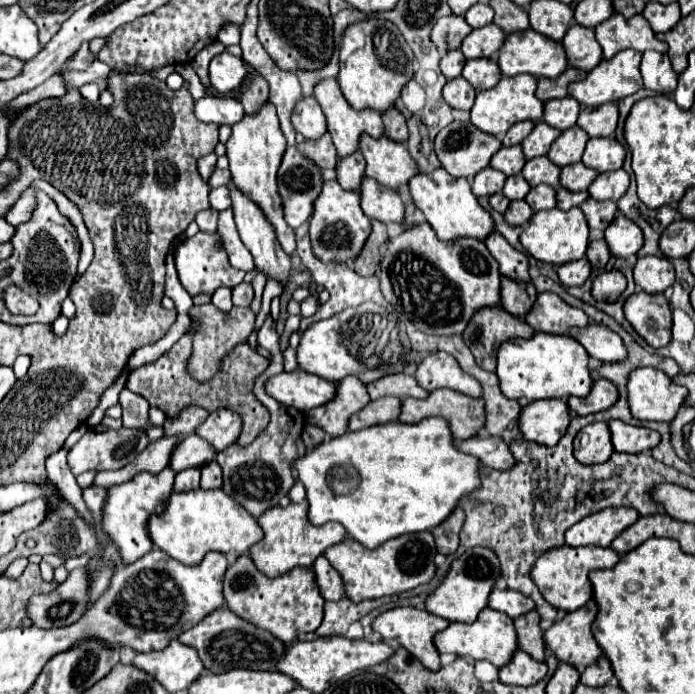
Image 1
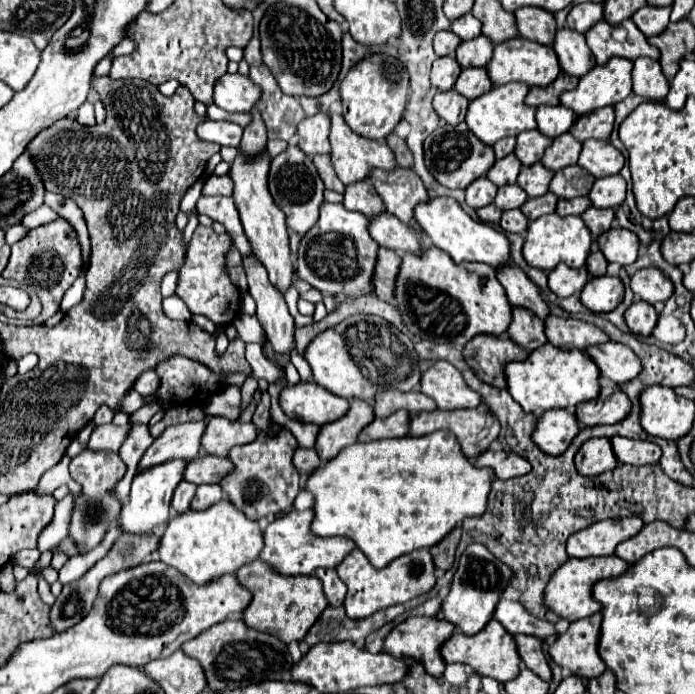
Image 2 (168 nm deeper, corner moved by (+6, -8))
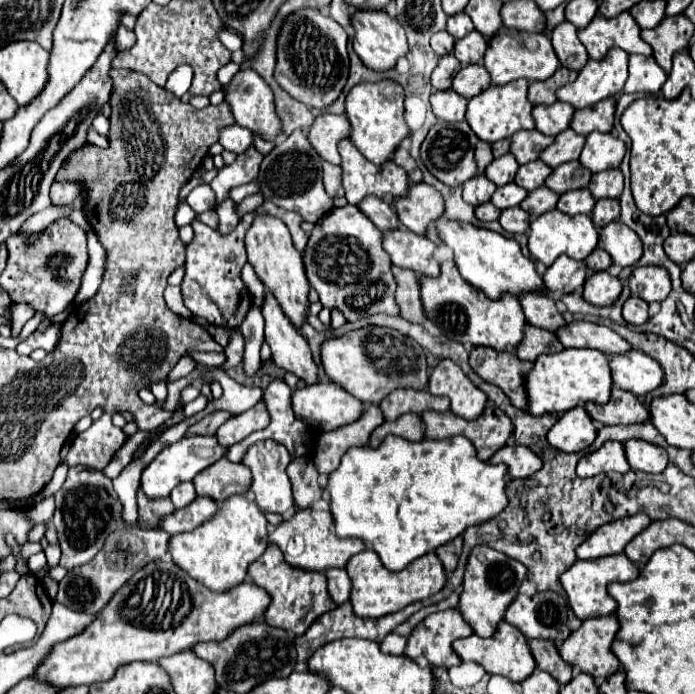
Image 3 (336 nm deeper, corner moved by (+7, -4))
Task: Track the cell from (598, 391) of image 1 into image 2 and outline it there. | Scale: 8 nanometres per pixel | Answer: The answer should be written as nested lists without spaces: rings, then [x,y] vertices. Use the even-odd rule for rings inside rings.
[[[614,389],[614,395],[608,401],[604,401],[602,409],[596,415],[584,415],[582,409],[580,409],[580,405],[578,405],[576,417],[586,427],[614,425],[614,423],[624,421],[630,415],[630,409],[632,409],[632,403],[630,403],[628,395],[624,391],[620,391],[620,389]]]

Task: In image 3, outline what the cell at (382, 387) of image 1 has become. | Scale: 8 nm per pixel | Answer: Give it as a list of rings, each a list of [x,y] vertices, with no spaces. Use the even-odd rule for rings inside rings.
[[[397,389],[391,391],[381,403],[379,403],[383,415],[387,421],[397,419],[403,413],[417,413],[421,415],[427,409],[433,411],[447,411],[449,409],[449,397],[437,397],[429,391],[413,391],[413,389]]]

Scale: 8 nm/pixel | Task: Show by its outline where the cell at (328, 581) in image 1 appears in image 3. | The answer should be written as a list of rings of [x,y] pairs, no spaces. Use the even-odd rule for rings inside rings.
[[[329,569],[325,571],[327,575],[327,587],[329,587],[329,595],[331,599],[341,605],[349,599],[349,593],[351,593],[351,581],[349,581],[349,575],[345,569]]]

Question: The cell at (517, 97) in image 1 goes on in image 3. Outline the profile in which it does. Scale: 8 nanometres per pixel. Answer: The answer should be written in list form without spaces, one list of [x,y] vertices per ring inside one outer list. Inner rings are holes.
[[[517,79],[503,87],[491,85],[481,95],[475,95],[473,99],[469,99],[467,123],[471,125],[475,135],[479,135],[479,139],[483,139],[487,143],[495,143],[499,139],[511,137],[519,129],[533,129],[535,127],[535,121],[531,117],[533,105],[527,99],[527,87],[529,87],[529,83],[525,79]]]

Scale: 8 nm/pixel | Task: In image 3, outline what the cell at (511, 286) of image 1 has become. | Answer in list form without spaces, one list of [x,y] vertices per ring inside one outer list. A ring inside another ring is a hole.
[[[525,323],[525,335],[515,349],[519,359],[535,361],[543,353],[557,353],[557,351],[563,351],[563,345],[557,341],[553,333],[533,327],[531,323]]]

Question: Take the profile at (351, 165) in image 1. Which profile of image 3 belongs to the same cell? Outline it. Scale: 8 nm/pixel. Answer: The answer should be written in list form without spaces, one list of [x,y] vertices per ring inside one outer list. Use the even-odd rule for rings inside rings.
[[[373,195],[373,197],[369,197],[369,199],[363,199],[357,207],[359,207],[359,211],[363,211],[363,213],[375,223],[375,227],[381,229],[381,231],[399,227],[399,219],[397,219],[393,207],[391,207],[389,203],[385,203],[383,199],[377,199],[377,195]]]

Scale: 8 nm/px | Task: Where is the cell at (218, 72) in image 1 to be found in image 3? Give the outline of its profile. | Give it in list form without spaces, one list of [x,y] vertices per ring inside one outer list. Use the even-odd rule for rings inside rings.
[[[241,67],[225,89],[225,103],[233,111],[235,123],[275,139],[281,131],[269,85],[251,69]]]

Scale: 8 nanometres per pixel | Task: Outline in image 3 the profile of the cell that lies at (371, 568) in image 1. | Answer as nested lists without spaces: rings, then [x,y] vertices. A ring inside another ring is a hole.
[[[365,549],[357,555],[353,555],[353,559],[349,559],[345,569],[347,569],[351,583],[353,583],[353,589],[351,589],[353,611],[359,617],[371,617],[371,619],[395,613],[413,601],[427,599],[429,595],[437,593],[445,585],[443,565],[435,553],[429,553],[429,555],[423,555],[421,559],[415,559],[413,563],[409,563],[409,567],[405,567],[405,571],[389,571],[381,565],[375,551]]]

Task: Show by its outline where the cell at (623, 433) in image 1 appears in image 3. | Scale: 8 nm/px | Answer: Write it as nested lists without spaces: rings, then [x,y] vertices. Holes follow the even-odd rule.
[[[629,439],[625,445],[625,457],[633,471],[645,473],[661,473],[667,467],[667,451],[653,443],[641,439]]]

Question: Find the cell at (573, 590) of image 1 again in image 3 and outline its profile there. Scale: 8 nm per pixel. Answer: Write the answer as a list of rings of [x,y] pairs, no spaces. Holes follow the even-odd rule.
[[[621,553],[621,555],[609,555],[609,559],[591,559],[591,561],[577,559],[573,567],[569,567],[569,571],[561,575],[559,581],[567,593],[567,601],[575,617],[585,621],[589,617],[601,617],[601,615],[609,615],[615,611],[617,603],[607,595],[607,585],[611,581],[631,581],[637,575],[639,575],[639,567]]]

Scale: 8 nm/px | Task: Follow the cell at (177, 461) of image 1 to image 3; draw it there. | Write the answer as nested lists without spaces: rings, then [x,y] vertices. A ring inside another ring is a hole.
[[[225,457],[213,463],[213,467],[201,471],[201,475],[195,475],[193,485],[197,489],[197,495],[207,495],[215,501],[223,501],[229,495],[247,493],[249,481],[249,467],[245,467],[243,463],[229,463]]]

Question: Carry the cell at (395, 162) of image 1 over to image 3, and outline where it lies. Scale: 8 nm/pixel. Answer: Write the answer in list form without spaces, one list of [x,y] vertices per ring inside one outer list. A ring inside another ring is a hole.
[[[423,181],[411,183],[409,195],[405,195],[405,199],[393,199],[393,207],[401,219],[401,225],[419,235],[425,235],[427,227],[435,219],[443,217],[445,209],[439,191]]]

